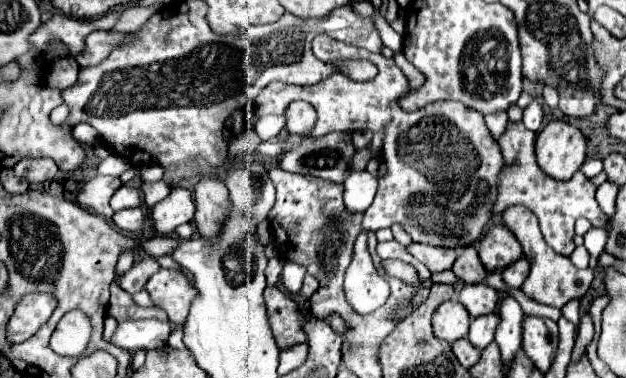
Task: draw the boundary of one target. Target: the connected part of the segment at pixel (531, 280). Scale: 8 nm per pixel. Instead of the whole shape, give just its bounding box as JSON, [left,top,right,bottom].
[504,206,592,308]

